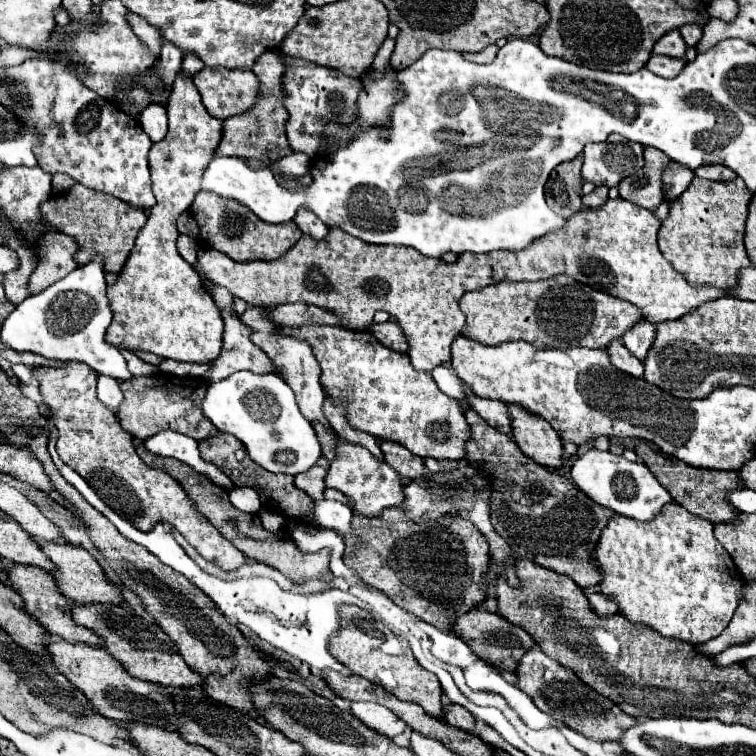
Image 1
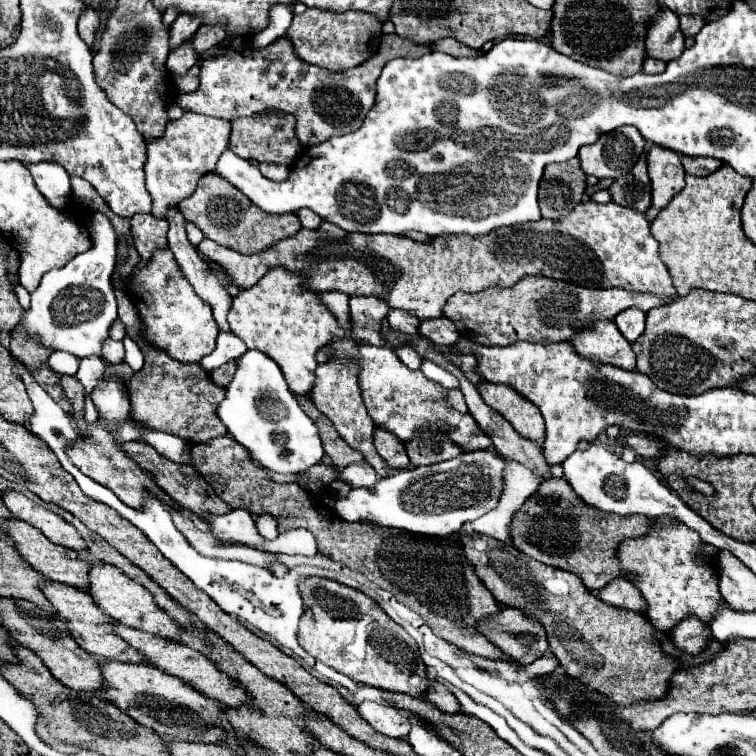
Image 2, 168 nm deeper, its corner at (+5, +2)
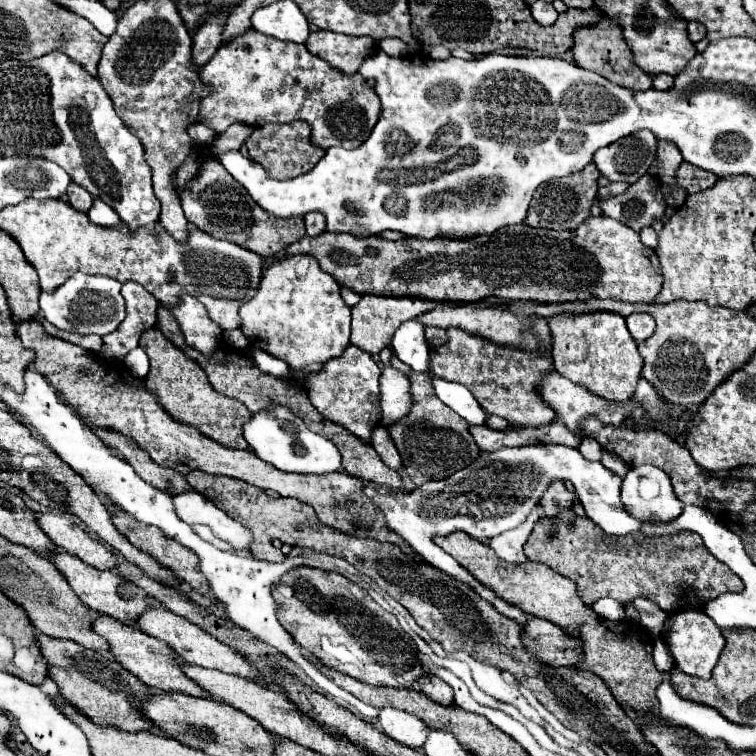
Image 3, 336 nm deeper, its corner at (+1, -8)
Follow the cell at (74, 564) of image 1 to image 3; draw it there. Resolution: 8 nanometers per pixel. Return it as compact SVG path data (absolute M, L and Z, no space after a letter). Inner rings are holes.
M147 608L137 620L135 620L135 626L141 628L145 634L165 642L181 660L185 660L187 664L197 664L197 666L203 666L203 668L215 668L215 670L221 670L221 672L229 672L229 674L235 674L235 676L245 676L245 678L257 678L259 672L255 668L251 668L243 656L239 656L235 650L231 650L229 646L221 644L219 640L215 640L213 636L209 636L207 632L203 632L201 628L193 626L191 622L187 622L185 618L165 610L165 608Z

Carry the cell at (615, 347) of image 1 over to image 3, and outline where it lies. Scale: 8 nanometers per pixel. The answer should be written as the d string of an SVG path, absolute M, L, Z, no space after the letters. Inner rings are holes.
M589 312L567 316L559 314L551 320L553 334L553 366L569 380L587 386L587 390L607 398L607 400L629 400L633 396L635 384L641 378L643 358L637 352L625 318L613 312Z

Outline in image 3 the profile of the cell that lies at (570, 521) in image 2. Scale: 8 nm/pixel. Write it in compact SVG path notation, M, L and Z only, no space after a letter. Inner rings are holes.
M561 510L555 518L539 518L525 544L525 556L531 562L541 562L571 578L577 584L581 600L591 606L603 596L609 596L621 604L631 602L637 596L649 598L665 612L681 606L683 590L699 594L701 602L717 598L725 592L741 592L743 582L723 562L719 562L703 544L701 536L689 530L681 530L667 536L609 536L593 520L577 516L573 510Z

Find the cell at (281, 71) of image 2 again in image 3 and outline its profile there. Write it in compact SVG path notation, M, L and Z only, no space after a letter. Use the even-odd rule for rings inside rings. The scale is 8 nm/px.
M249 30L249 34L235 38L233 42L229 42L229 46L221 46L215 52L215 56L205 64L205 68L199 70L199 78L203 86L209 88L207 96L201 98L199 122L213 128L215 132L223 132L227 130L229 124L235 124L235 122L241 122L247 126L263 126L267 122L303 120L311 126L313 146L323 150L331 146L357 148L367 140L367 136L371 134L373 126L379 120L379 96L361 74L353 74L353 76L341 74L321 58L313 56L305 48L305 44L275 40L275 38L257 34L255 30Z

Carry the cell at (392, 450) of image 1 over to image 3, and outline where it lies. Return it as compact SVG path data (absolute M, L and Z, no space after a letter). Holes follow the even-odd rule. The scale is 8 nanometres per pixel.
M377 426L373 430L373 438L371 438L371 446L375 448L375 452L381 456L381 460L391 468L391 470L401 470L403 462L401 456L389 436L389 430L385 426Z

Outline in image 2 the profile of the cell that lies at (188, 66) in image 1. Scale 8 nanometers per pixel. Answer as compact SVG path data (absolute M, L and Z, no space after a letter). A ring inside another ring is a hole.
M203 24L197 34L191 38L195 50L199 54L203 54L205 50L213 48L215 44L221 44L225 42L225 28L221 28L219 24Z

